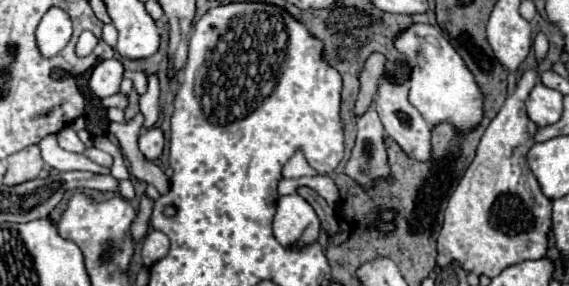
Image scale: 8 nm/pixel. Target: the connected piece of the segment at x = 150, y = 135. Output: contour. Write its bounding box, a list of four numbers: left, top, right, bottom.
[138,128,164,160]

